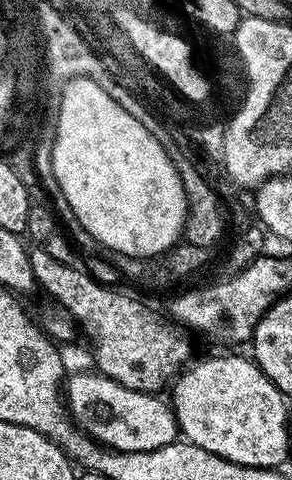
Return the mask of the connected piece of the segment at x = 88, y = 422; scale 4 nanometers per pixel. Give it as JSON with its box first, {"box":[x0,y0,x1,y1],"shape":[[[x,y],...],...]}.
{"box":[65,372,176,452],"shape":[[[98,372],[75,374],[65,382],[65,405],[72,422],[94,442],[121,452],[149,452],[176,441],[175,413],[162,397],[146,394]]]}

